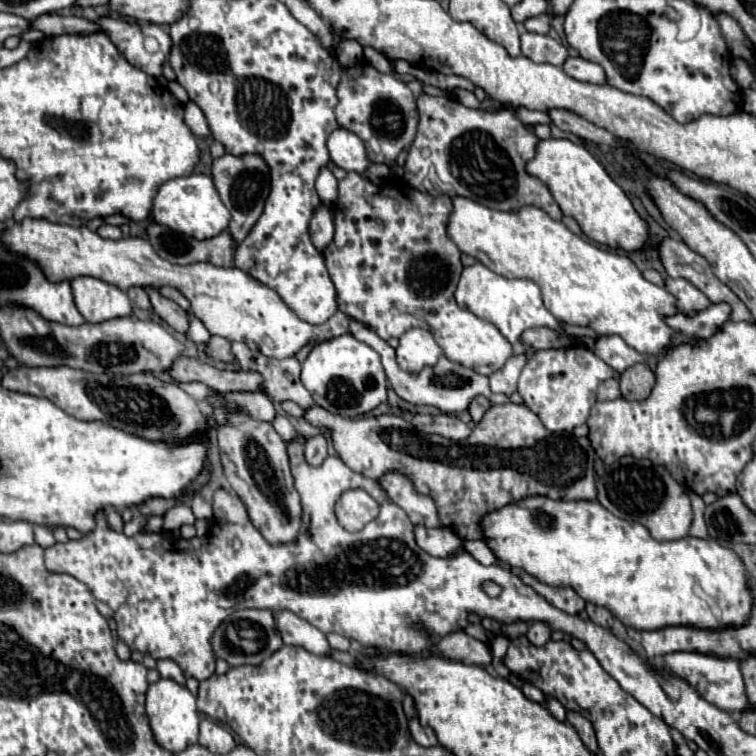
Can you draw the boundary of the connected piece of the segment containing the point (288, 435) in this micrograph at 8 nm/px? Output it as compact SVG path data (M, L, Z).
M278 413L276 419L272 421L272 427L276 429L276 433L286 441L286 443L292 443L292 441L298 441L300 435L298 431L294 429L294 425L288 421L288 417L284 413Z

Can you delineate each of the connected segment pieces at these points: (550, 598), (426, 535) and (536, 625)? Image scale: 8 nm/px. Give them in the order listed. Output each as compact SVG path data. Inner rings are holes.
M511 568L511 571L520 577L526 585L534 587L534 591L538 591L538 595L542 595L548 603L552 603L556 609L560 611L566 611L570 615L578 615L582 609L584 609L584 599L578 597L578 593L574 589L568 589L568 587L548 587L548 585L542 585L538 583L534 577L530 577L522 569Z
M416 525L414 527L414 537L420 549L434 557L454 557L456 553L464 551L464 543L454 531L448 527L424 527Z
M532 621L530 623L530 627L528 627L528 633L526 633L526 637L528 637L528 641L532 643L532 645L536 645L536 647L542 647L548 639L550 639L550 627L546 625L546 623L540 623L540 621Z

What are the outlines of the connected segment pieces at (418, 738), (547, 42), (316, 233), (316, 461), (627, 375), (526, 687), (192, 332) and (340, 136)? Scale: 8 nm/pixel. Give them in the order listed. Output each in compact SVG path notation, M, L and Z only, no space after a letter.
M416 717L410 719L410 733L412 733L414 741L418 745L422 745L422 747L434 747L434 745L438 745L438 739L436 739L434 731L430 727L422 727Z
M524 33L520 37L520 43L522 43L522 55L532 59L534 63L550 63L560 67L568 57L564 45L554 41L550 35Z
M316 207L310 219L310 239L318 251L324 251L334 239L334 219L328 207Z
M322 435L308 439L306 449L304 449L304 457L306 457L308 465L314 465L314 467L322 465L322 461L326 459L326 439Z
M646 363L632 365L620 375L620 391L624 399L630 401L646 399L652 387L654 387L654 373Z
M524 683L524 685L522 685L522 693L524 693L530 701L534 701L534 703L544 703L544 701L546 701L544 693L542 693L538 687L530 685L530 683Z
M188 311L188 323L190 323L190 327L188 327L186 335L188 335L196 345L202 345L202 343L206 343L206 339L210 339L208 329L206 329L206 327L202 325L202 321L200 321L196 315L192 315L190 311Z
M336 129L328 135L328 153L330 161L344 171L364 171L370 167L370 161L366 157L364 143L346 129Z

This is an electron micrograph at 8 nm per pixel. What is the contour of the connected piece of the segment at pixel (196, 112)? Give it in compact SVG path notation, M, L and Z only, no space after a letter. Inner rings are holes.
M188 101L186 107L184 107L184 121L186 121L186 125L190 127L190 131L198 139L206 139L206 137L212 135L210 133L210 127L208 127L208 121L206 121L206 117L202 113L202 109L196 103L192 103L192 101Z

